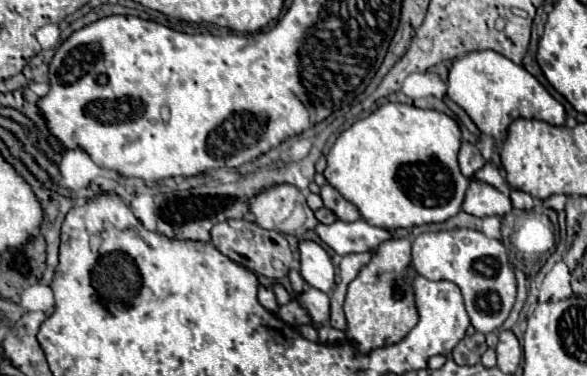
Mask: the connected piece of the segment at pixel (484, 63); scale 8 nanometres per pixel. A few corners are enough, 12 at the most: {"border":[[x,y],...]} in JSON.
{"border":[[495,51],[455,59],[447,95],[495,141],[563,105]]}

